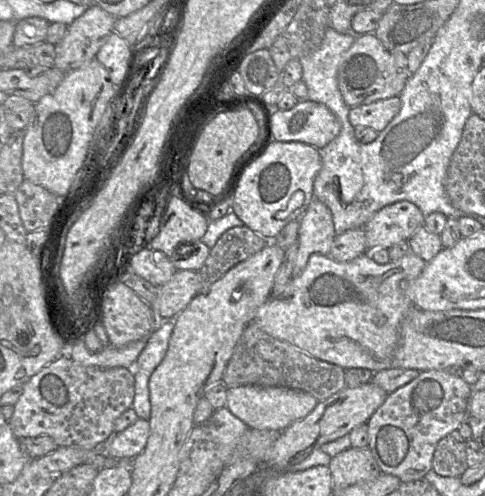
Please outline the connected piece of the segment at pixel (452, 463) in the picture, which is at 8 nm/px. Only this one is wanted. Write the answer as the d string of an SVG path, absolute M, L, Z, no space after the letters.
M455 430L437 443L432 470L443 477L460 477L468 467L466 440Z

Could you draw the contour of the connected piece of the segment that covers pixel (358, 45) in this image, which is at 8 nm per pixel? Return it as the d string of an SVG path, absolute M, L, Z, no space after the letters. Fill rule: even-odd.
M374 33L358 37L342 57L337 72L340 93L349 107L399 96L410 77L407 56L387 50Z

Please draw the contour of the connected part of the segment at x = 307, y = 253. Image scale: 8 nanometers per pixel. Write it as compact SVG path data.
M313 198L300 219L292 278L302 273L312 254L329 255L335 236L331 211L324 203Z

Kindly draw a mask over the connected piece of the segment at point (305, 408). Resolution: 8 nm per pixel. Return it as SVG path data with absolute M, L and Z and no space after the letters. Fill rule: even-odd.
M247 385L228 388L226 408L248 428L283 431L306 417L317 406L311 394L286 387Z

